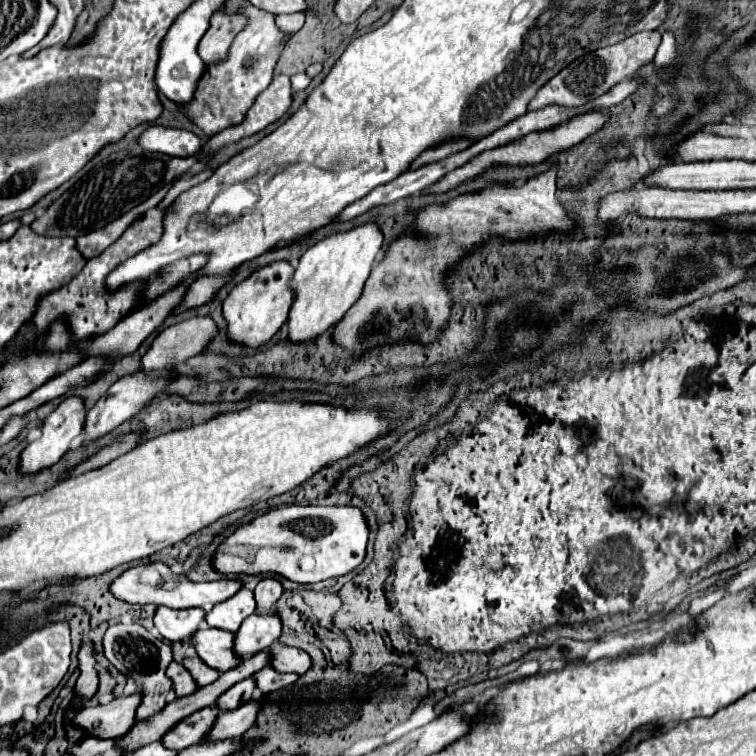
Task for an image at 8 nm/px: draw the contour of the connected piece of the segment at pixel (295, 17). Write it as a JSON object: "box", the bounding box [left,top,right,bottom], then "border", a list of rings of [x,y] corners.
{"box":[275,12,305,35],"border":[[[297,12],[297,14],[281,14],[281,16],[275,16],[275,22],[277,22],[277,28],[279,30],[294,35],[297,33],[297,30],[303,28],[305,14],[303,12]]]}

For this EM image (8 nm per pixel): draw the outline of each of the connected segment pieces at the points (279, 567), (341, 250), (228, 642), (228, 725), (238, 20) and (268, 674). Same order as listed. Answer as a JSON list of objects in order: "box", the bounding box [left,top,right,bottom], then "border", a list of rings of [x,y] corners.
[{"box":[211,504,369,584],"border":[[[291,504],[271,508],[253,522],[239,526],[225,538],[211,558],[215,572],[227,574],[279,574],[297,584],[337,578],[357,568],[365,558],[369,528],[355,506]]]},{"box":[287,222,383,342],"border":[[[367,222],[349,232],[339,232],[323,242],[317,242],[301,256],[299,266],[289,282],[289,288],[295,294],[287,318],[289,342],[311,342],[343,318],[343,314],[361,298],[365,280],[369,278],[369,272],[381,254],[381,246],[383,234],[379,232],[377,224]]]},{"box":[191,628,239,672],"border":[[[201,628],[193,634],[191,642],[195,646],[197,656],[219,672],[227,672],[239,664],[239,658],[233,654],[233,632],[217,630],[217,628]]]},{"box":[203,700,259,744],"border":[[[253,700],[239,706],[233,712],[221,712],[213,722],[209,734],[203,738],[203,742],[209,744],[209,742],[221,742],[229,738],[239,738],[241,732],[245,732],[255,722],[257,710],[259,710],[259,700]]]},{"box":[199,4,247,66],"border":[[[221,4],[213,12],[211,26],[205,32],[203,40],[199,42],[199,56],[205,62],[205,66],[217,64],[227,58],[233,36],[237,36],[237,32],[241,32],[241,28],[245,28],[245,24],[247,24],[247,18],[241,12],[239,14],[227,12],[225,4]]]},{"box":[253,666,297,692],"border":[[[269,666],[269,668],[261,668],[261,672],[255,672],[253,680],[255,680],[255,684],[261,692],[273,692],[273,690],[283,688],[287,684],[293,684],[297,680],[297,676],[295,674],[273,672],[273,668]]]}]

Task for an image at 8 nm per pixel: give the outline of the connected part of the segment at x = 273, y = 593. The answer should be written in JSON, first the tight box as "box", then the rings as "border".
{"box":[255,580,283,614],"border":[[[261,580],[255,586],[255,600],[257,600],[255,614],[269,614],[277,604],[277,600],[281,598],[281,592],[283,588],[279,580]]]}

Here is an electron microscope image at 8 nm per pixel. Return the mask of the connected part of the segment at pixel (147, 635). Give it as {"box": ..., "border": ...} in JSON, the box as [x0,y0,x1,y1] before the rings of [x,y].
{"box":[103,622,173,720],"border":[[[119,622],[119,624],[109,626],[109,630],[105,632],[103,654],[129,680],[143,682],[141,684],[141,704],[137,708],[137,720],[149,718],[149,716],[153,716],[153,714],[157,714],[157,712],[161,712],[165,708],[165,704],[169,700],[169,694],[173,690],[171,680],[163,672],[163,670],[167,670],[167,666],[173,660],[173,654],[171,654],[171,646],[169,644],[165,644],[163,640],[159,640],[157,634],[145,630],[137,622],[129,622],[129,624],[121,624]]]}

